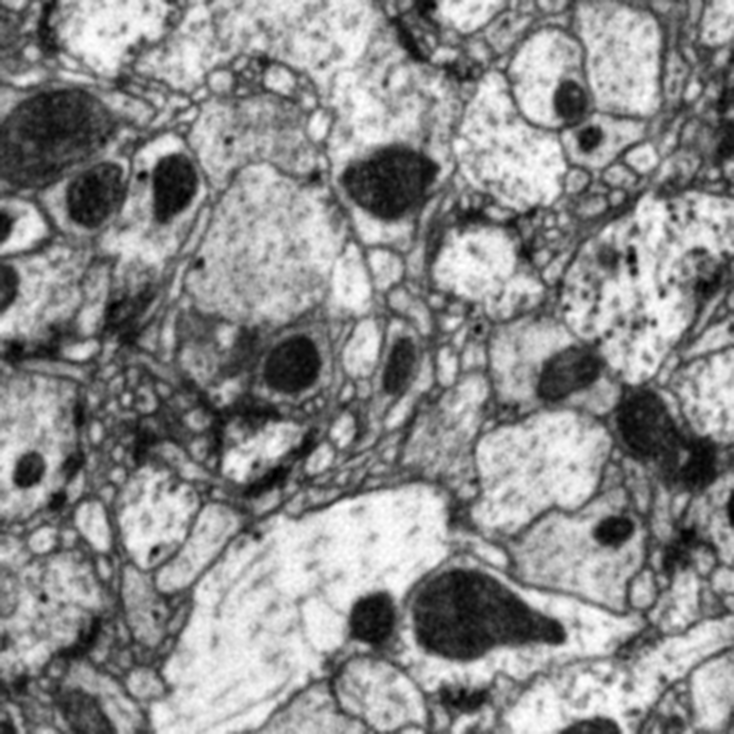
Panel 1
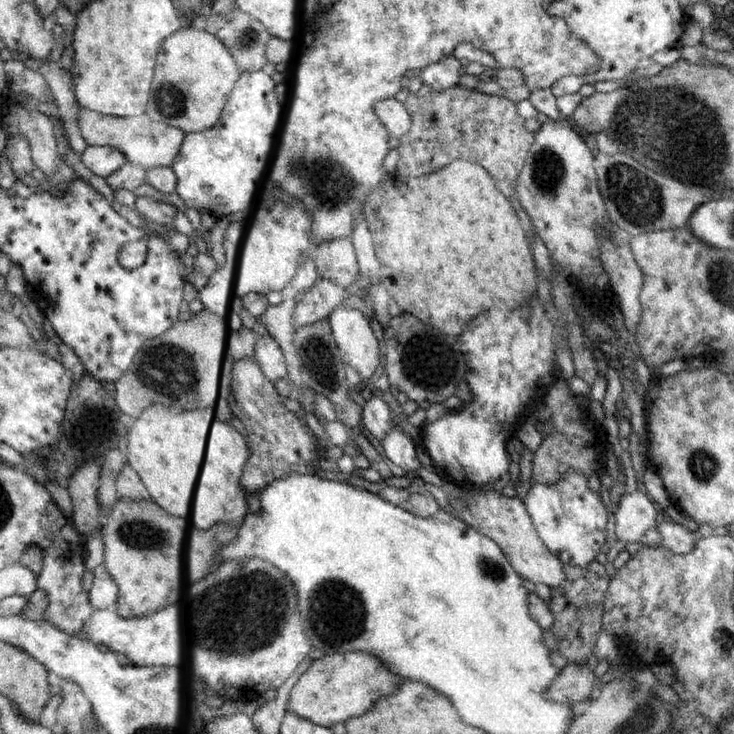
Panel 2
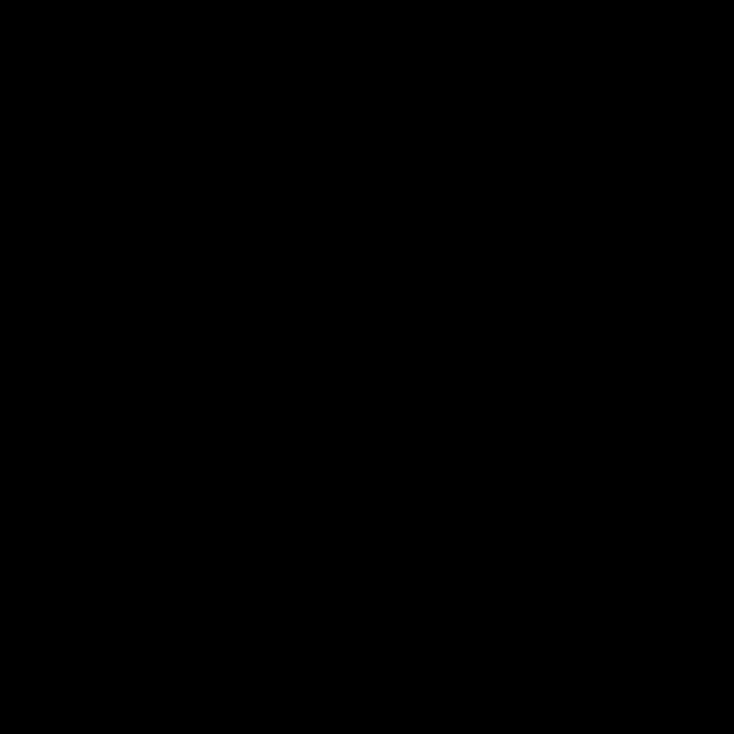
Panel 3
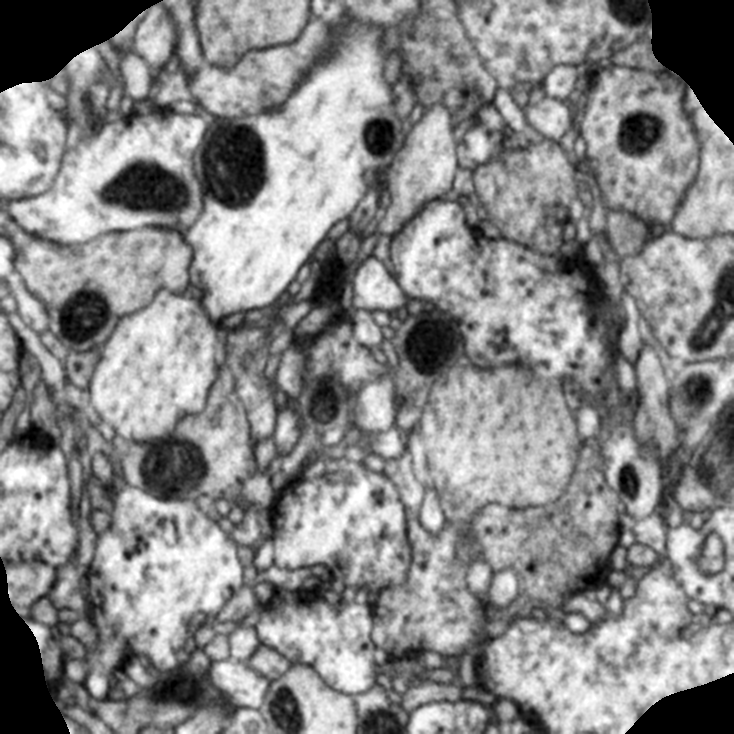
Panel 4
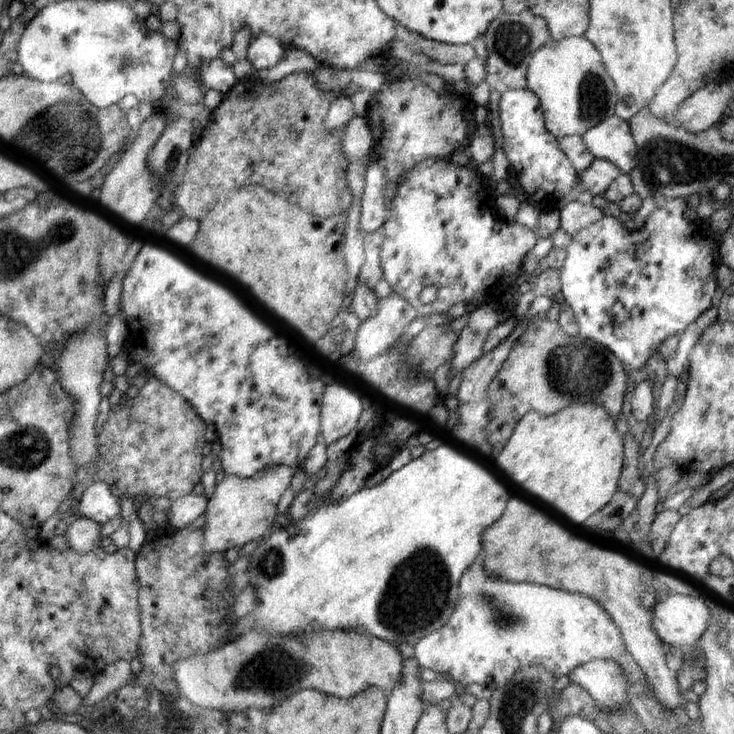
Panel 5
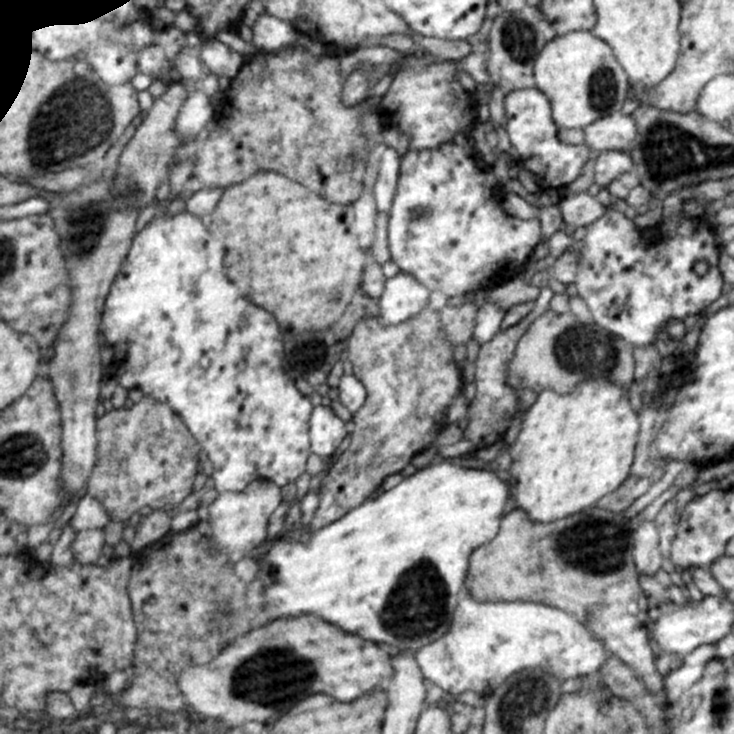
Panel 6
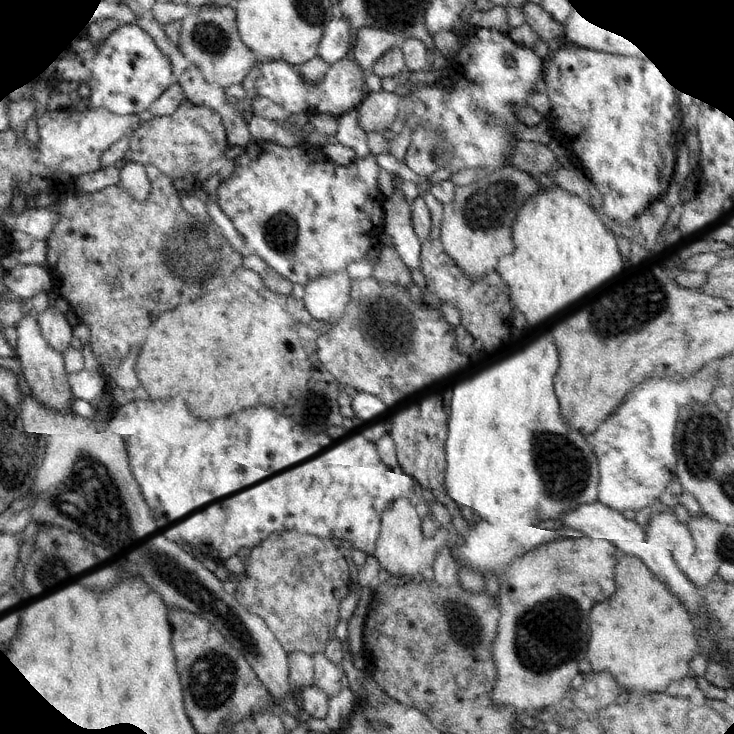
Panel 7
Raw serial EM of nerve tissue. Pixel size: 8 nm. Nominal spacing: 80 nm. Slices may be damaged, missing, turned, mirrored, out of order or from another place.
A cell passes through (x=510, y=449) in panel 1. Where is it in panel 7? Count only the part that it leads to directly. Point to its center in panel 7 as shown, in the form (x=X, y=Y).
(x=567, y=272)

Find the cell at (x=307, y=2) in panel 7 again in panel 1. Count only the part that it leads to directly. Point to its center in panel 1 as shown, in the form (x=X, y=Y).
(x=548, y=78)

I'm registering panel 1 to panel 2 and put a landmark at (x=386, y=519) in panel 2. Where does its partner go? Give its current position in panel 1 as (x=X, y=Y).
(x=337, y=520)

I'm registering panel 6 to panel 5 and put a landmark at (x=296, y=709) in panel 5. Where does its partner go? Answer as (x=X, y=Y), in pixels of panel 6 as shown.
(x=293, y=714)

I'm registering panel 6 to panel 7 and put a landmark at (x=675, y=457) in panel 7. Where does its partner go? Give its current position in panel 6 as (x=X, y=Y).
(x=505, y=681)

